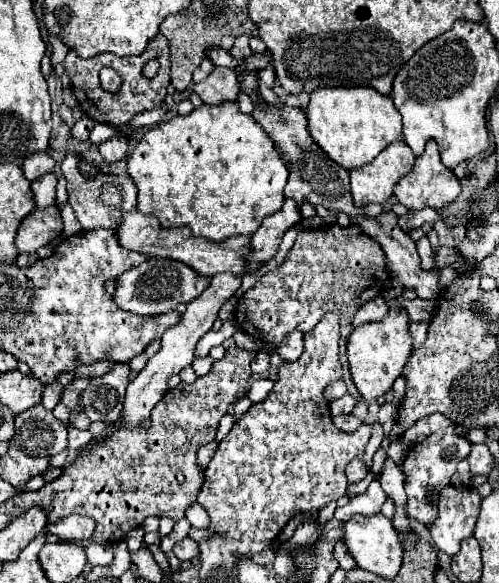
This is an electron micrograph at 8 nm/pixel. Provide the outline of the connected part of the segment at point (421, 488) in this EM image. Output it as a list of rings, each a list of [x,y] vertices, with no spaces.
[[[440,429],[410,449],[408,457],[404,459],[404,475],[406,475],[404,487],[408,493],[408,513],[412,519],[416,519],[426,527],[434,523],[436,509],[428,503],[426,491],[432,491],[434,495],[438,495],[442,487],[450,483],[450,477],[456,473],[456,465],[468,457],[470,447],[472,443],[466,437],[458,435],[454,429]]]

